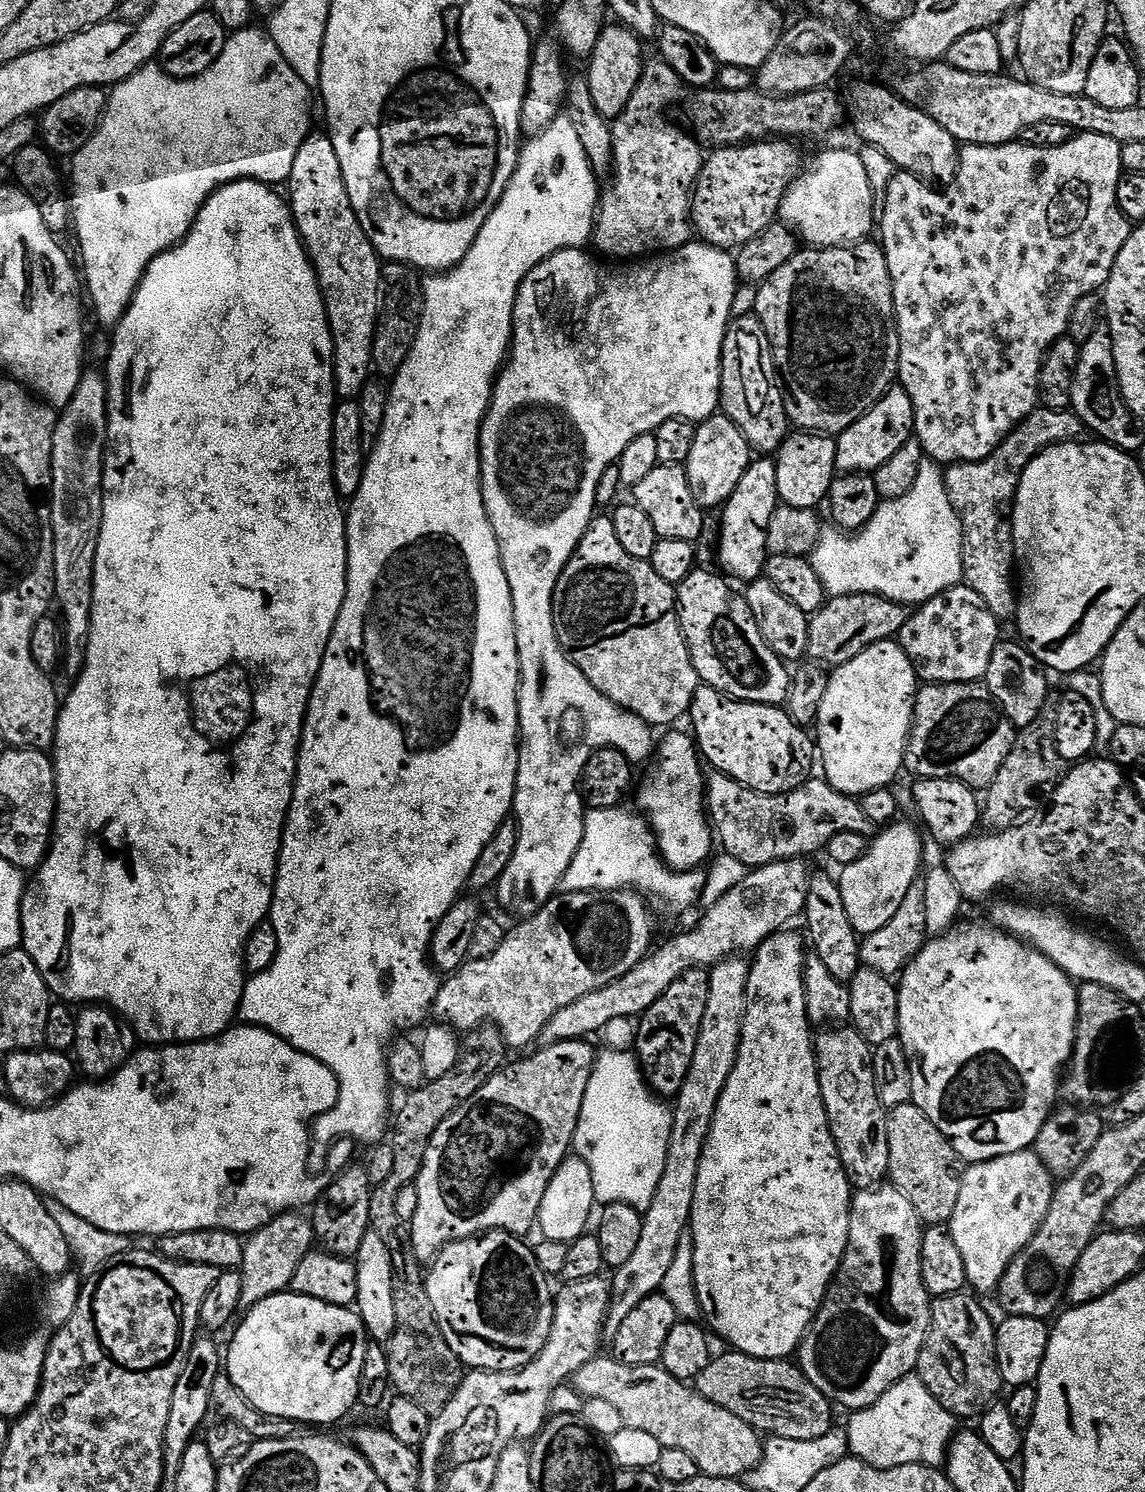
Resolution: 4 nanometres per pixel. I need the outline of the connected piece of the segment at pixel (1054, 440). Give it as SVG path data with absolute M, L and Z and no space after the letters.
M1044 406L1037 407L1035 412L1030 415L1020 423L1013 432L1010 433L1008 437L1005 438L998 445L996 449L986 457L984 460L966 460L958 464L953 464L951 467L944 472L944 485L948 491L948 497L950 502L956 507L956 511L962 514L962 523L964 525L964 580L966 581L967 587L973 588L974 591L986 602L988 609L997 616L997 618L1008 618L1015 617L1016 608L1018 605L1018 584L1012 581L1012 567L1015 569L1017 567L1018 561L1016 559L1016 544L1012 541L1012 506L1016 502L1016 491L1020 485L1020 475L1026 470L1026 466L1030 466L1030 462L1038 453L1040 453L1043 448L1049 448L1051 444L1063 444L1065 442L1075 441L1077 438L1083 437L1080 435L1085 435L1086 429L1083 422L1080 421L1079 416L1076 415L1075 411L1067 410L1068 412L1063 412L1060 408L1044 408Z

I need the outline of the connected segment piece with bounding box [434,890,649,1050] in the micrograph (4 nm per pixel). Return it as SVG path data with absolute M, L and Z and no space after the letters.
M628 890L561 891L534 916L521 919L517 923L520 925L505 935L502 946L498 946L492 956L465 963L451 973L436 994L434 1016L440 1022L449 1020L453 1024L449 1025L456 1030L476 1028L483 1020L489 1020L512 1050L539 1041L544 1035L544 1027L554 1014L562 1010L562 1006L570 1006L570 1002L578 1002L578 998L622 978L639 960L644 959L649 951L648 916L639 898L631 894L636 895Z

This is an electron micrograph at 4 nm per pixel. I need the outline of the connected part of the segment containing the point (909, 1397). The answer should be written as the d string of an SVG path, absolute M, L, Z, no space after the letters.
M916 1374L903 1376L897 1384L890 1386L890 1390L886 1390L886 1394L882 1394L882 1398L878 1398L878 1402L874 1402L869 1408L857 1408L849 1416L852 1416L846 1423L849 1453L871 1468L893 1468L907 1464L943 1465L958 1432L957 1417L936 1401L934 1394L930 1394L928 1387Z

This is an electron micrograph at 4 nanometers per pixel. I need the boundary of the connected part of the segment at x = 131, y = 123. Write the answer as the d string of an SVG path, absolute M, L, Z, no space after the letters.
M249 26L241 29L240 31L233 31L229 35L226 46L222 50L222 54L218 57L212 65L208 67L202 74L197 76L189 76L187 78L181 78L178 76L172 76L170 73L165 72L163 67L159 63L153 62L151 64L144 65L143 68L133 74L130 78L126 78L122 83L115 85L111 89L108 97L108 108L104 112L104 117L100 123L100 128L92 135L90 142L86 142L86 146L82 146L74 155L71 157L72 160L72 188L70 184L70 200L72 196L72 220L76 223L76 236L80 239L80 256L84 259L84 268L82 264L82 280L86 285L86 296L92 304L96 307L96 316L104 324L109 326L115 326L120 323L121 318L126 314L126 310L132 304L132 299L136 296L136 289L140 286L140 279L144 276L145 270L150 266L150 262L155 256L160 255L162 252L167 252L168 249L176 247L185 236L188 235L192 230L193 224L196 222L196 216L202 210L202 206L206 203L209 196L220 187L221 184L232 184L235 180L261 180L264 184L270 184L273 186L280 186L285 183L288 179L288 175L294 170L294 158L298 158L298 150L302 146L302 142L307 136L313 131L314 125L312 125L312 92L313 89L306 82L302 82L302 78L294 72L294 66L290 66L290 62L286 60L282 54L282 50L274 43L271 36L268 35L267 31L263 27L255 28L255 26Z

